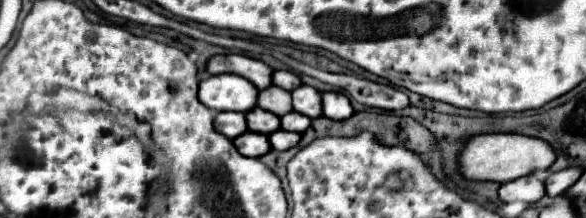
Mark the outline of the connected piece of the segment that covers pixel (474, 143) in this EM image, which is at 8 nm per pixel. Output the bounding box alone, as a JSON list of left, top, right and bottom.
[458,134,554,182]

